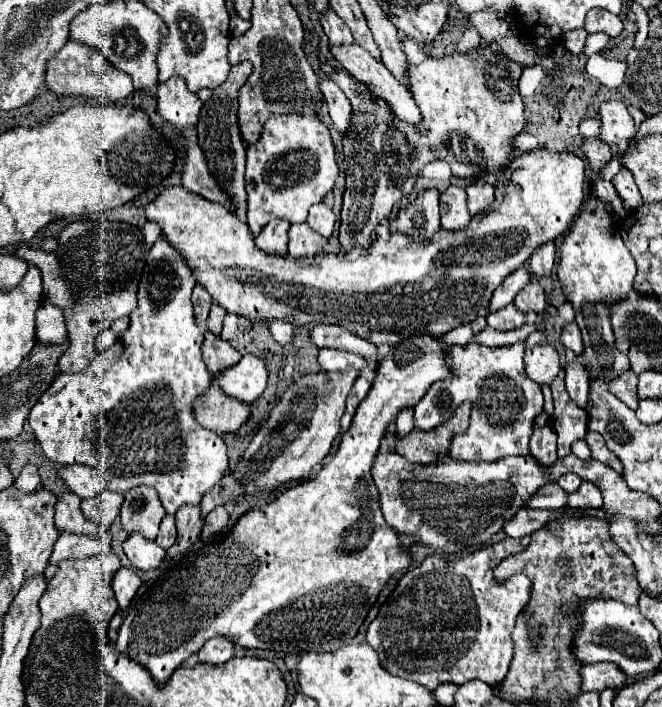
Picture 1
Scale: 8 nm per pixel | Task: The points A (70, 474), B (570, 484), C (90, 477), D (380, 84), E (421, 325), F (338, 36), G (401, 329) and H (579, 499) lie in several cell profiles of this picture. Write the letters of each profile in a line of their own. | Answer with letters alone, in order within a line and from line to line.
A C
B
D
E G
F
H

